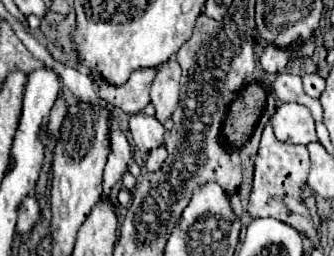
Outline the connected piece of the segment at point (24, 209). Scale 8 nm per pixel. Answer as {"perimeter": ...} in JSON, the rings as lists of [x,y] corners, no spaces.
{"perimeter":[[[27,195],[21,205],[19,205],[19,223],[17,223],[17,233],[29,233],[35,223],[41,219],[41,209],[39,201],[33,195]]]}

